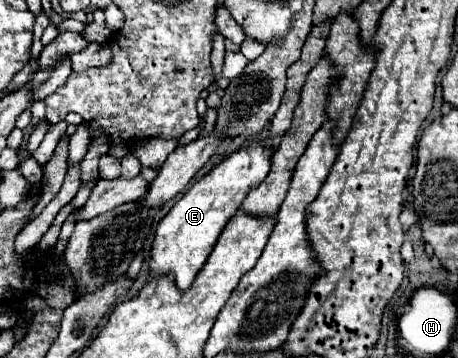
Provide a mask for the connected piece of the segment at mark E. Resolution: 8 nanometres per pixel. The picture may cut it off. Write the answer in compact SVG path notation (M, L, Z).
M248 145L226 157L220 165L216 165L208 175L196 181L186 195L166 213L166 217L158 223L154 243L150 249L150 277L164 277L172 275L180 293L192 285L196 273L206 263L218 235L226 227L226 223L236 215L244 197L250 193L254 185L268 175L270 169L270 155L268 149L262 145Z

